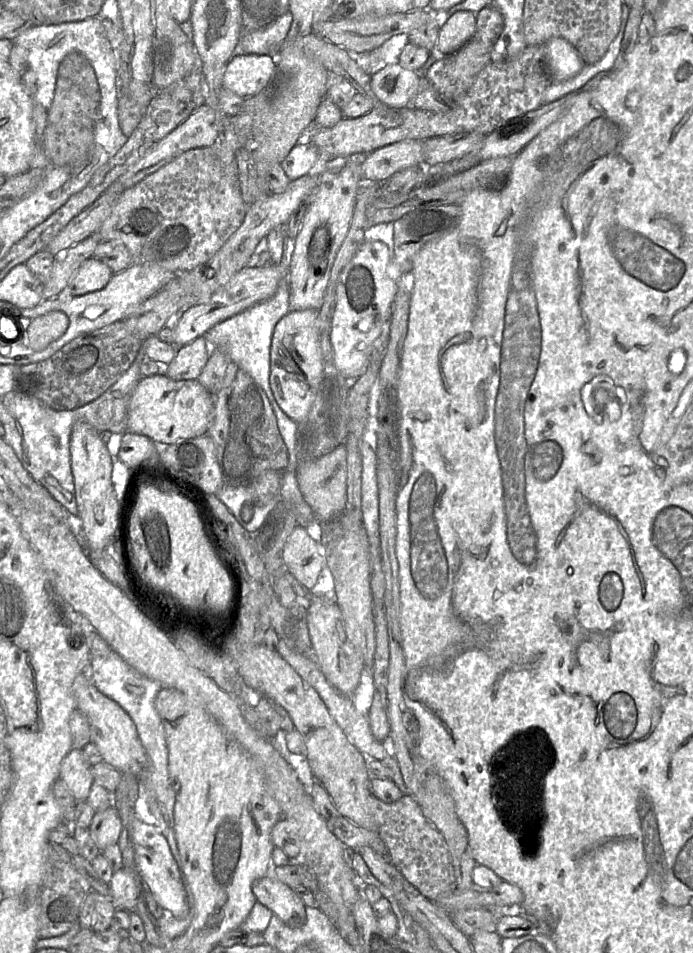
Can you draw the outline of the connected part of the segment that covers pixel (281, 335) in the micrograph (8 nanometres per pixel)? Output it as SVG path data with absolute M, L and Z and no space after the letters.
M290 310L275 325L270 347L269 382L281 409L296 423L308 415L323 376L323 358L317 334L319 310Z

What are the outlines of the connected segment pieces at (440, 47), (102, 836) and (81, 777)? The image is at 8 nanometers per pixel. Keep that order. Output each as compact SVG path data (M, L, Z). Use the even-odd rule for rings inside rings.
M457 11L449 15L439 29L436 50L450 55L470 41L476 31L475 15L471 11Z
M110 806L104 811L95 812L89 831L99 851L102 852L107 846L118 842L122 828L122 820L117 809Z
M72 748L60 765L61 779L77 802L85 801L94 782L91 765L86 761L82 749Z

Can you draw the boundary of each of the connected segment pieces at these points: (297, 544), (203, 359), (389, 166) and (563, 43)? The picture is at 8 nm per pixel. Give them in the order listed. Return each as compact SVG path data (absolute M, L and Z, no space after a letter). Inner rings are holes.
M299 525L287 538L283 548L283 561L287 572L309 590L315 585L324 567L324 557L319 553L319 544Z
M204 337L195 338L190 343L177 347L165 375L173 380L197 380L208 359L207 340Z
M404 139L366 154L362 178L383 182L396 172L422 161L422 140Z
M553 37L543 43L544 64L552 81L567 80L577 75L586 64L566 39Z

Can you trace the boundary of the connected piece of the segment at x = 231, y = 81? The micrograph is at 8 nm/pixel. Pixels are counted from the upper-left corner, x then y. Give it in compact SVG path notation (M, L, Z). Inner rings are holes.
M234 55L225 65L222 87L247 98L258 94L276 74L272 56Z

